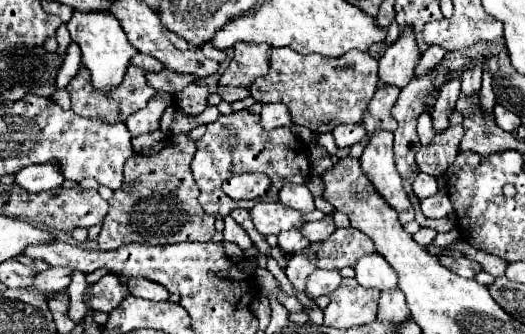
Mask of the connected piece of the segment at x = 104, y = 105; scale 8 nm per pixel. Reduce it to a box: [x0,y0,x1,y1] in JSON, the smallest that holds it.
[67,63,157,123]

